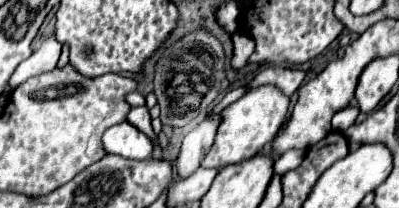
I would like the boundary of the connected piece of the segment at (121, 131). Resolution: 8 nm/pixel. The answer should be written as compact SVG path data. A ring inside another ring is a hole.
M128 121L106 129L106 133L102 135L102 145L106 153L120 155L126 159L150 159L152 157L152 141Z

